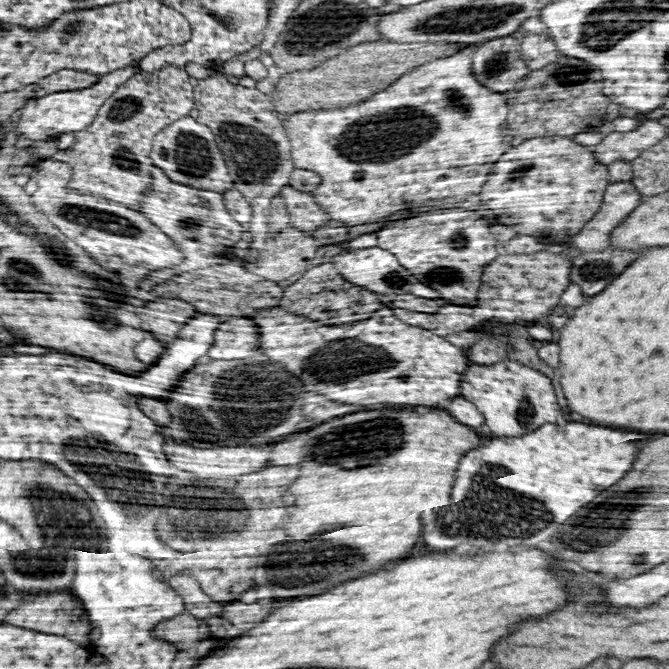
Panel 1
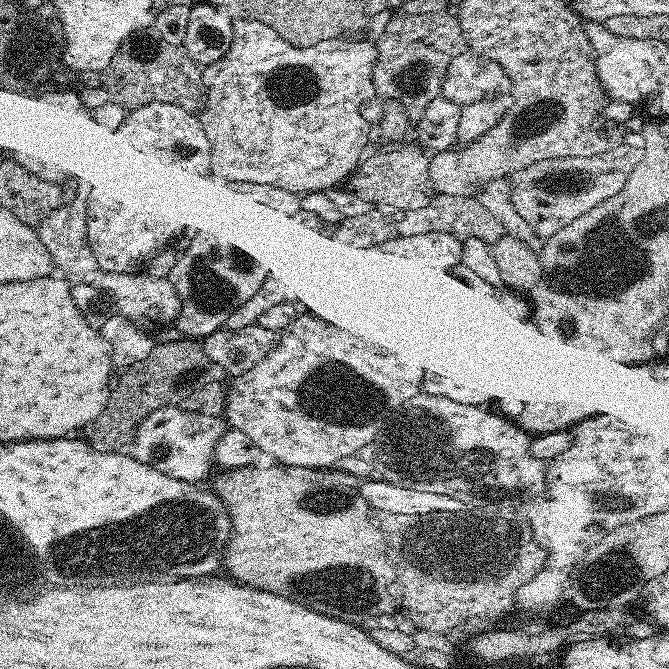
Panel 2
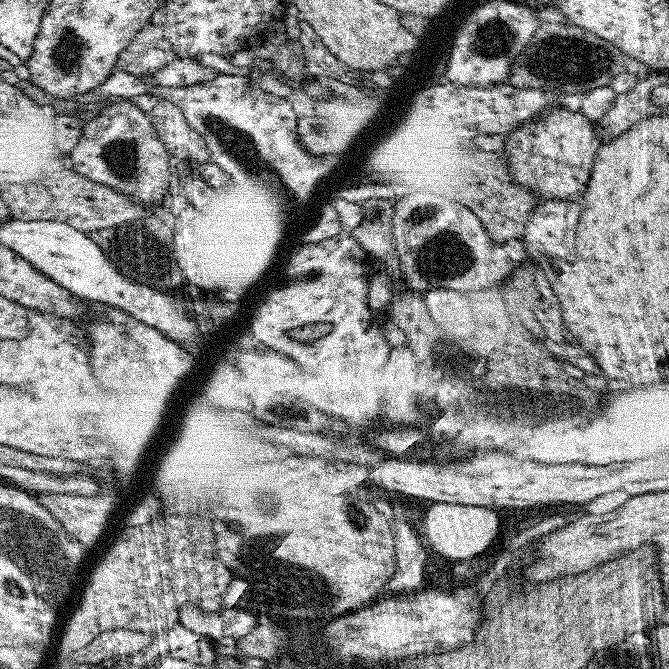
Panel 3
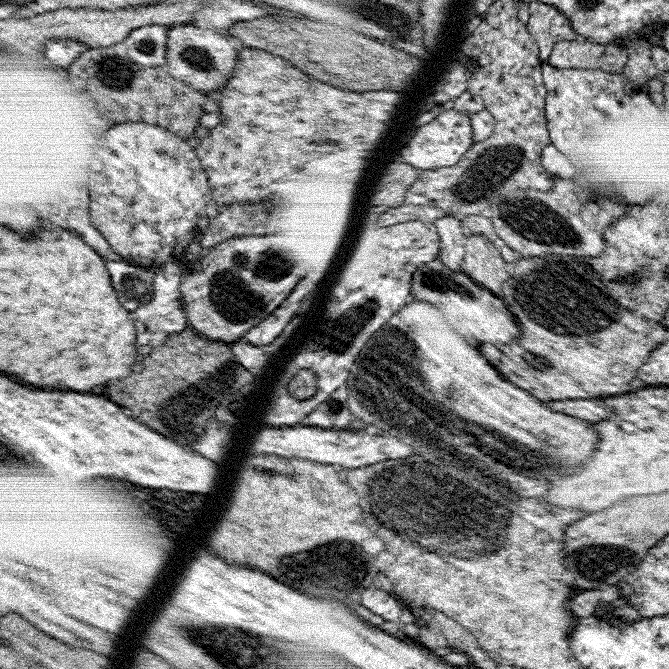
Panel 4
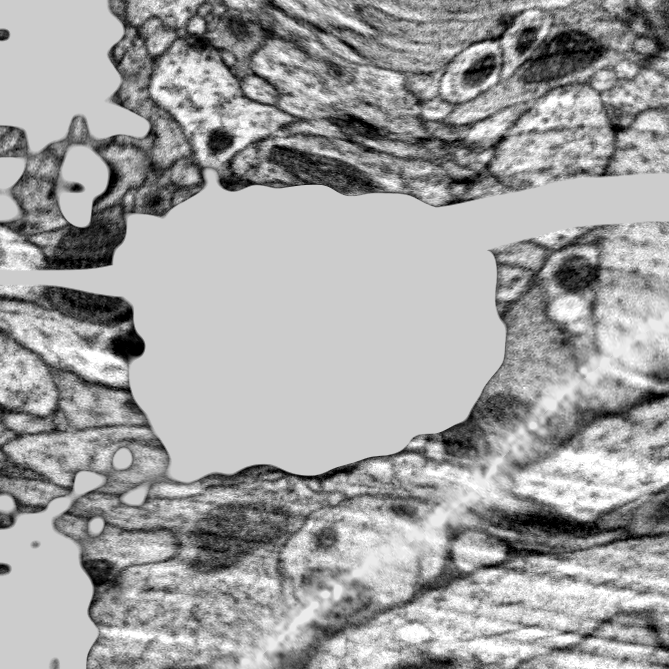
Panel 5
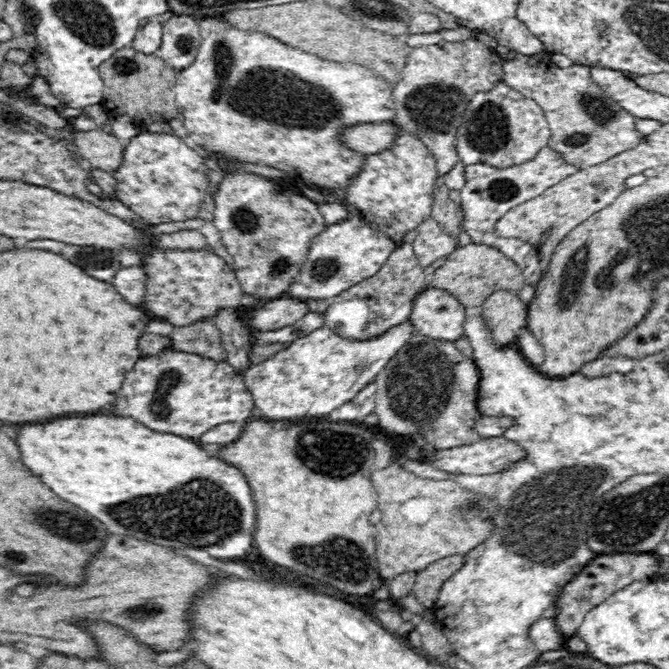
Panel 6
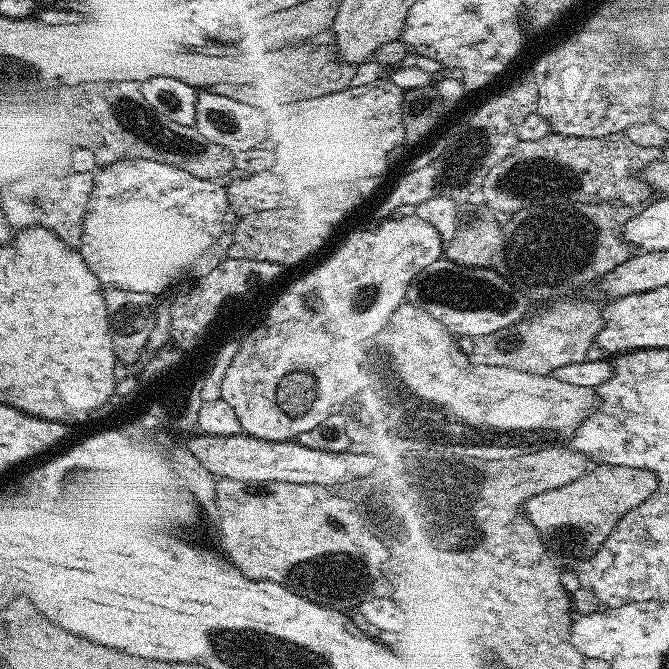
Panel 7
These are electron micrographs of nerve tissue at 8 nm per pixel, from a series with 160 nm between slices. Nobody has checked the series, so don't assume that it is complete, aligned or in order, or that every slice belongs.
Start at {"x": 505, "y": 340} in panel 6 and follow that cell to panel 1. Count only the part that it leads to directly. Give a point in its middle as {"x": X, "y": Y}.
{"x": 163, "y": 315}

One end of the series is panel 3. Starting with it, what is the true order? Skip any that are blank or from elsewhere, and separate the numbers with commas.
3, 5, 7, 4, 2, 1, 6

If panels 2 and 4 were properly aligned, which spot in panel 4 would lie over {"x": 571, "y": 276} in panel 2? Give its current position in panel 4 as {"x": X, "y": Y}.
{"x": 541, "y": 310}

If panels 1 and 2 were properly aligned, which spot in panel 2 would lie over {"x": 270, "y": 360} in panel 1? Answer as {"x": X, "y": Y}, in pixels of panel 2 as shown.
{"x": 400, "y": 398}

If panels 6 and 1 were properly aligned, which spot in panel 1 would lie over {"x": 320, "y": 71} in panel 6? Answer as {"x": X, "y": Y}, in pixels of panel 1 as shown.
{"x": 346, "y": 113}

